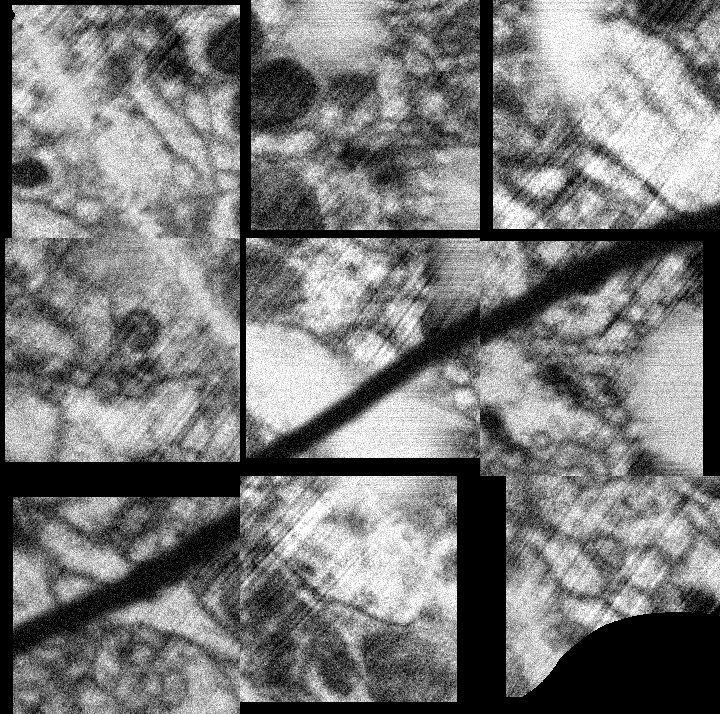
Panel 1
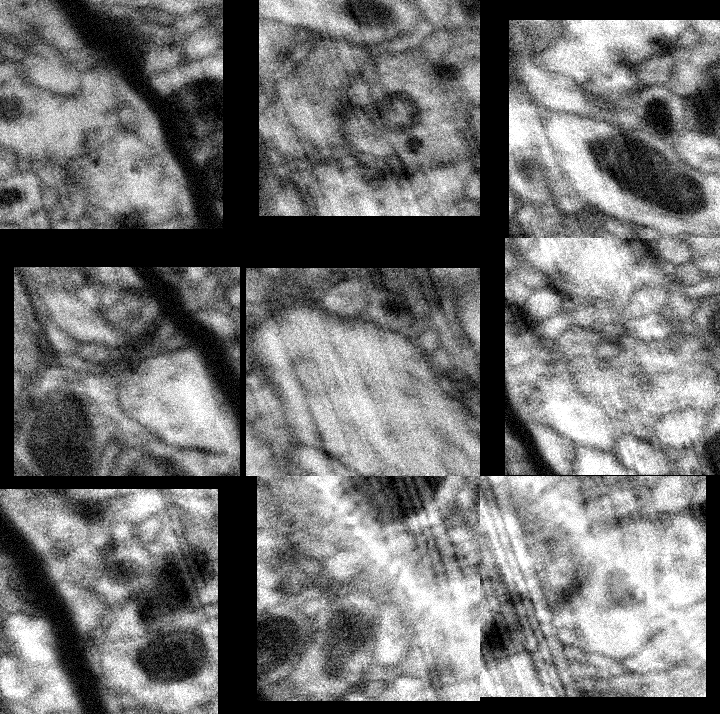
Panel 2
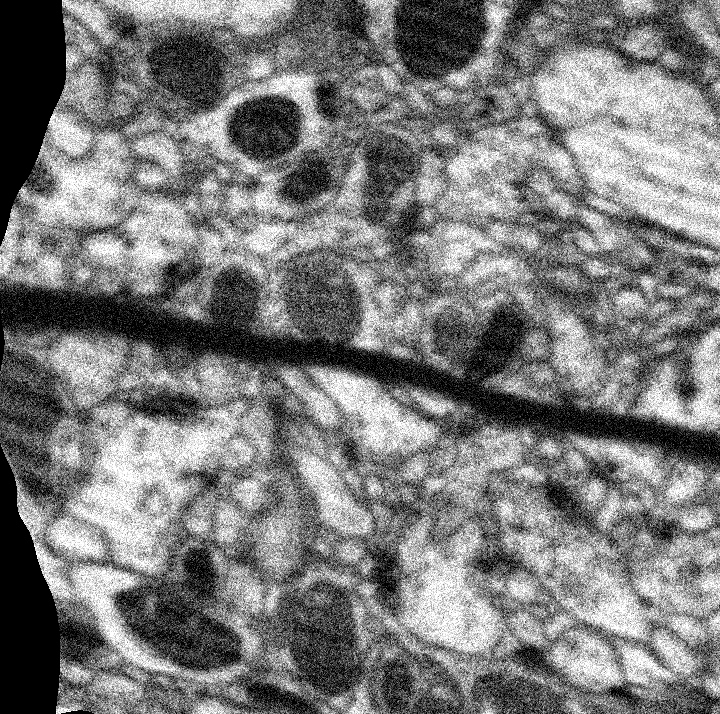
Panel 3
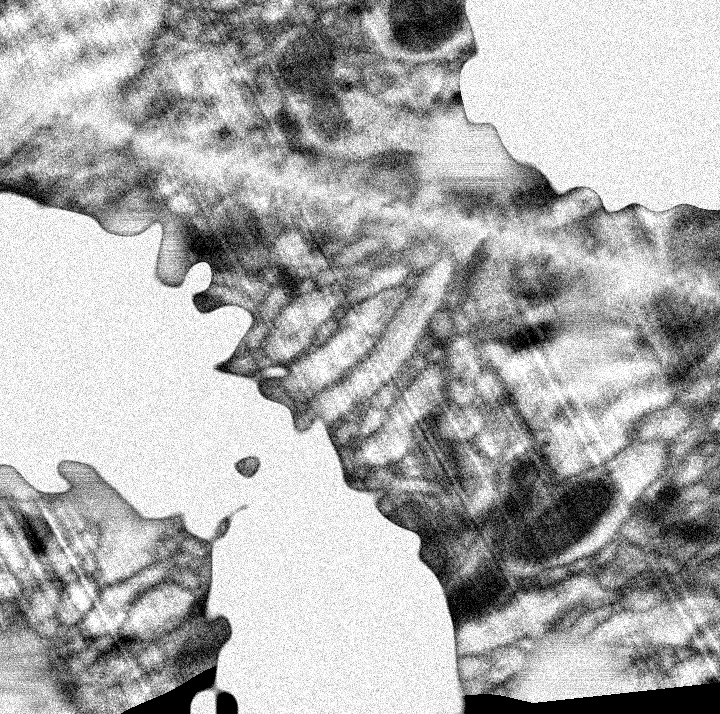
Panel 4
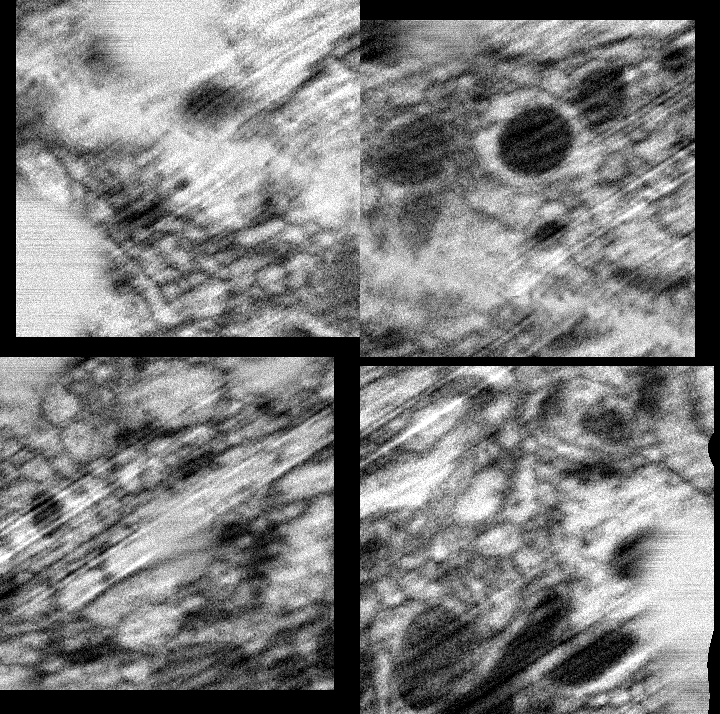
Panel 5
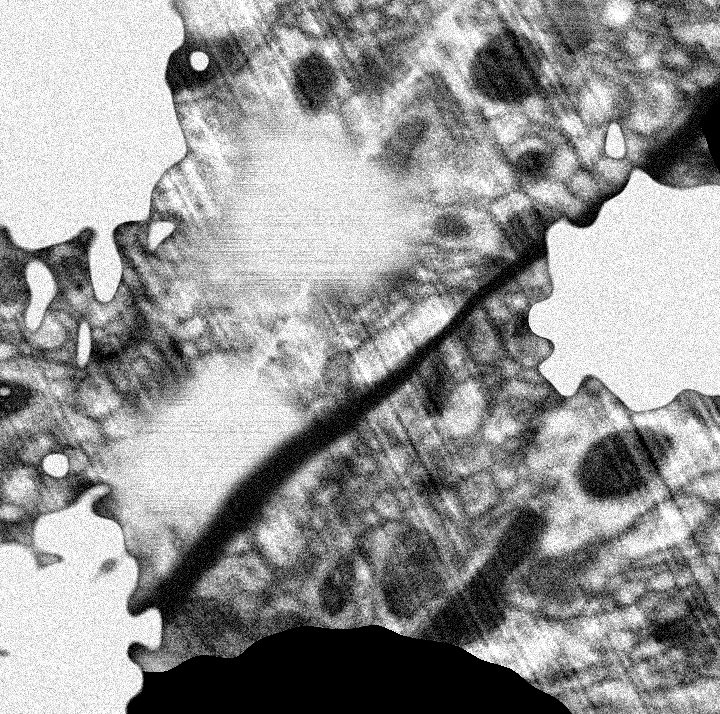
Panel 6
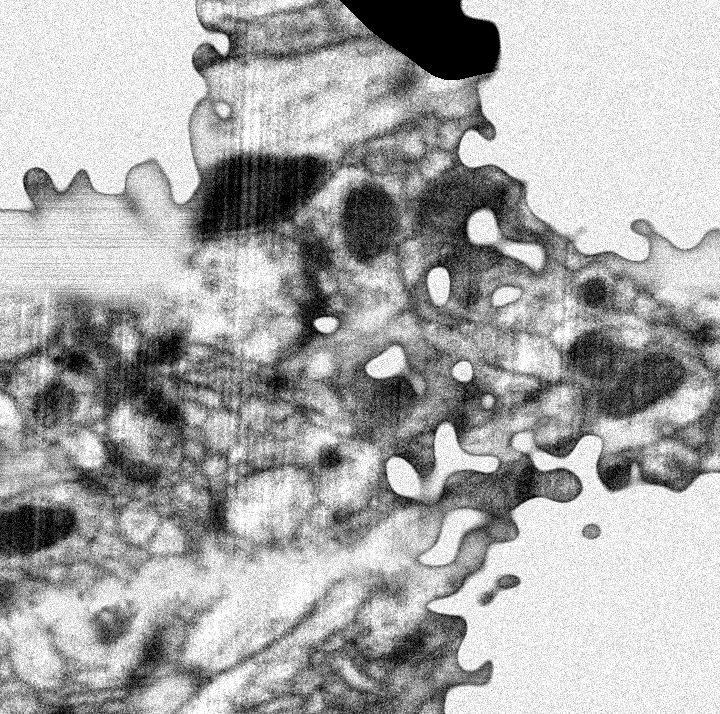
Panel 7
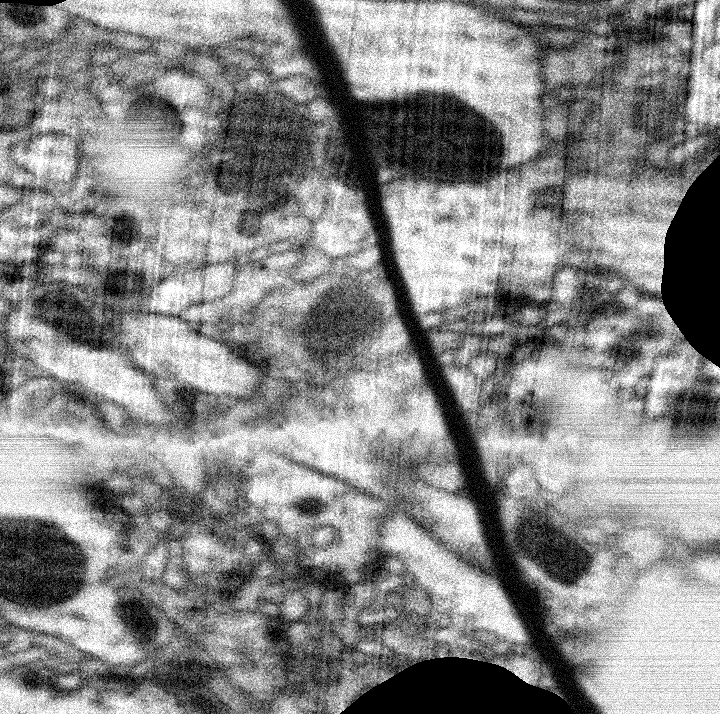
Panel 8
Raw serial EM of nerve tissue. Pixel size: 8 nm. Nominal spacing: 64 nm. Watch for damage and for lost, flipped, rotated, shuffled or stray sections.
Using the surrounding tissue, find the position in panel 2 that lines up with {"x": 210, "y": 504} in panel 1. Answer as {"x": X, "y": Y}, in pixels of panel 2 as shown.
{"x": 717, "y": 43}

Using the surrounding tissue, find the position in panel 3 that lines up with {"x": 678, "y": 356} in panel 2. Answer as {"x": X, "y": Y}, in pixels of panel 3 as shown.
{"x": 717, "y": 552}

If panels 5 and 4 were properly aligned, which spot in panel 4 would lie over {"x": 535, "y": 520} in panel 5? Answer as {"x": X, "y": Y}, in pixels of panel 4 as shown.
{"x": 485, "y": 397}

